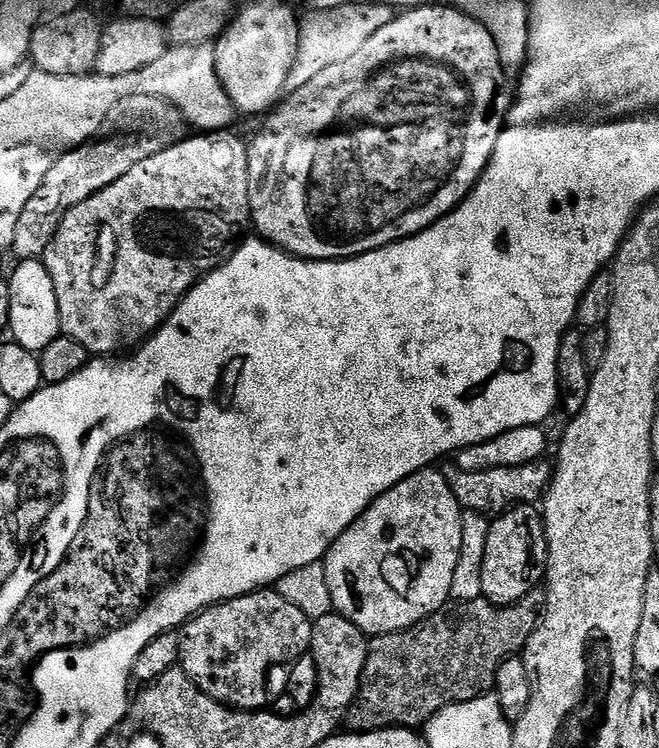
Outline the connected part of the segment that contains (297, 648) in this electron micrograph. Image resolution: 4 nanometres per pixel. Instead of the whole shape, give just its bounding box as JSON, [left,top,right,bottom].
[179,590,313,712]

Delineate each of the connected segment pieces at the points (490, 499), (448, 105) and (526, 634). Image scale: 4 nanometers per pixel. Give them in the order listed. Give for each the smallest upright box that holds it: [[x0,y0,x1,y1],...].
[[447,462,554,518],[247,4,510,262],[346,598,538,732]]

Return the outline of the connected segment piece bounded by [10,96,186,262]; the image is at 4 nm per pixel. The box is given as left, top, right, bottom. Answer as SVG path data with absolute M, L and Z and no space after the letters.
M122 98L122 102L118 102L114 110L110 110L110 114L106 114L106 122L102 122L96 137L61 160L40 187L38 194L30 198L14 230L11 255L16 255L16 260L20 262L41 259L44 251L56 239L60 224L73 208L87 204L108 188L113 188L119 180L126 179L136 169L145 167L149 162L163 156L169 148L176 147L185 135L184 128L186 129L186 124L179 108L162 98Z

